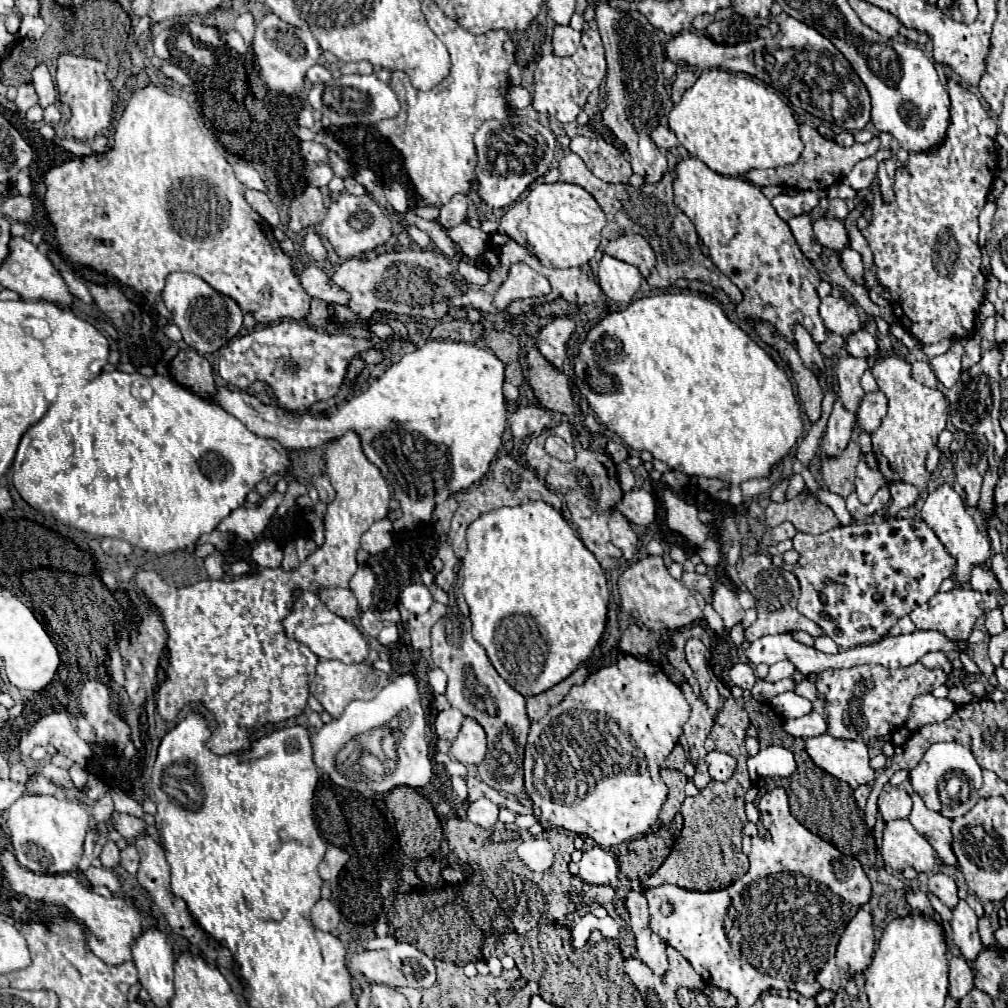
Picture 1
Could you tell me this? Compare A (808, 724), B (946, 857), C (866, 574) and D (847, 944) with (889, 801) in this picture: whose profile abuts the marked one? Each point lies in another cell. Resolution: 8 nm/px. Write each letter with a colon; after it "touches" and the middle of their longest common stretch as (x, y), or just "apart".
A: apart
B: touches (911, 806)
C: apart
D: apart

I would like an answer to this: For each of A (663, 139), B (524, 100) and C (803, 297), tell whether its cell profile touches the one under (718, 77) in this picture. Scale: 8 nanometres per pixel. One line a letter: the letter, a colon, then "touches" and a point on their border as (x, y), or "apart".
A: touches (673, 132)
B: apart
C: touches (715, 171)

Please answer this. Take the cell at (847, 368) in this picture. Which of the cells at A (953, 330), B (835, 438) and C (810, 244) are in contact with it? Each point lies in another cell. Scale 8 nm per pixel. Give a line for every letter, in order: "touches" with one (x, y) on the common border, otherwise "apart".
A: apart
B: touches (844, 406)
C: apart

